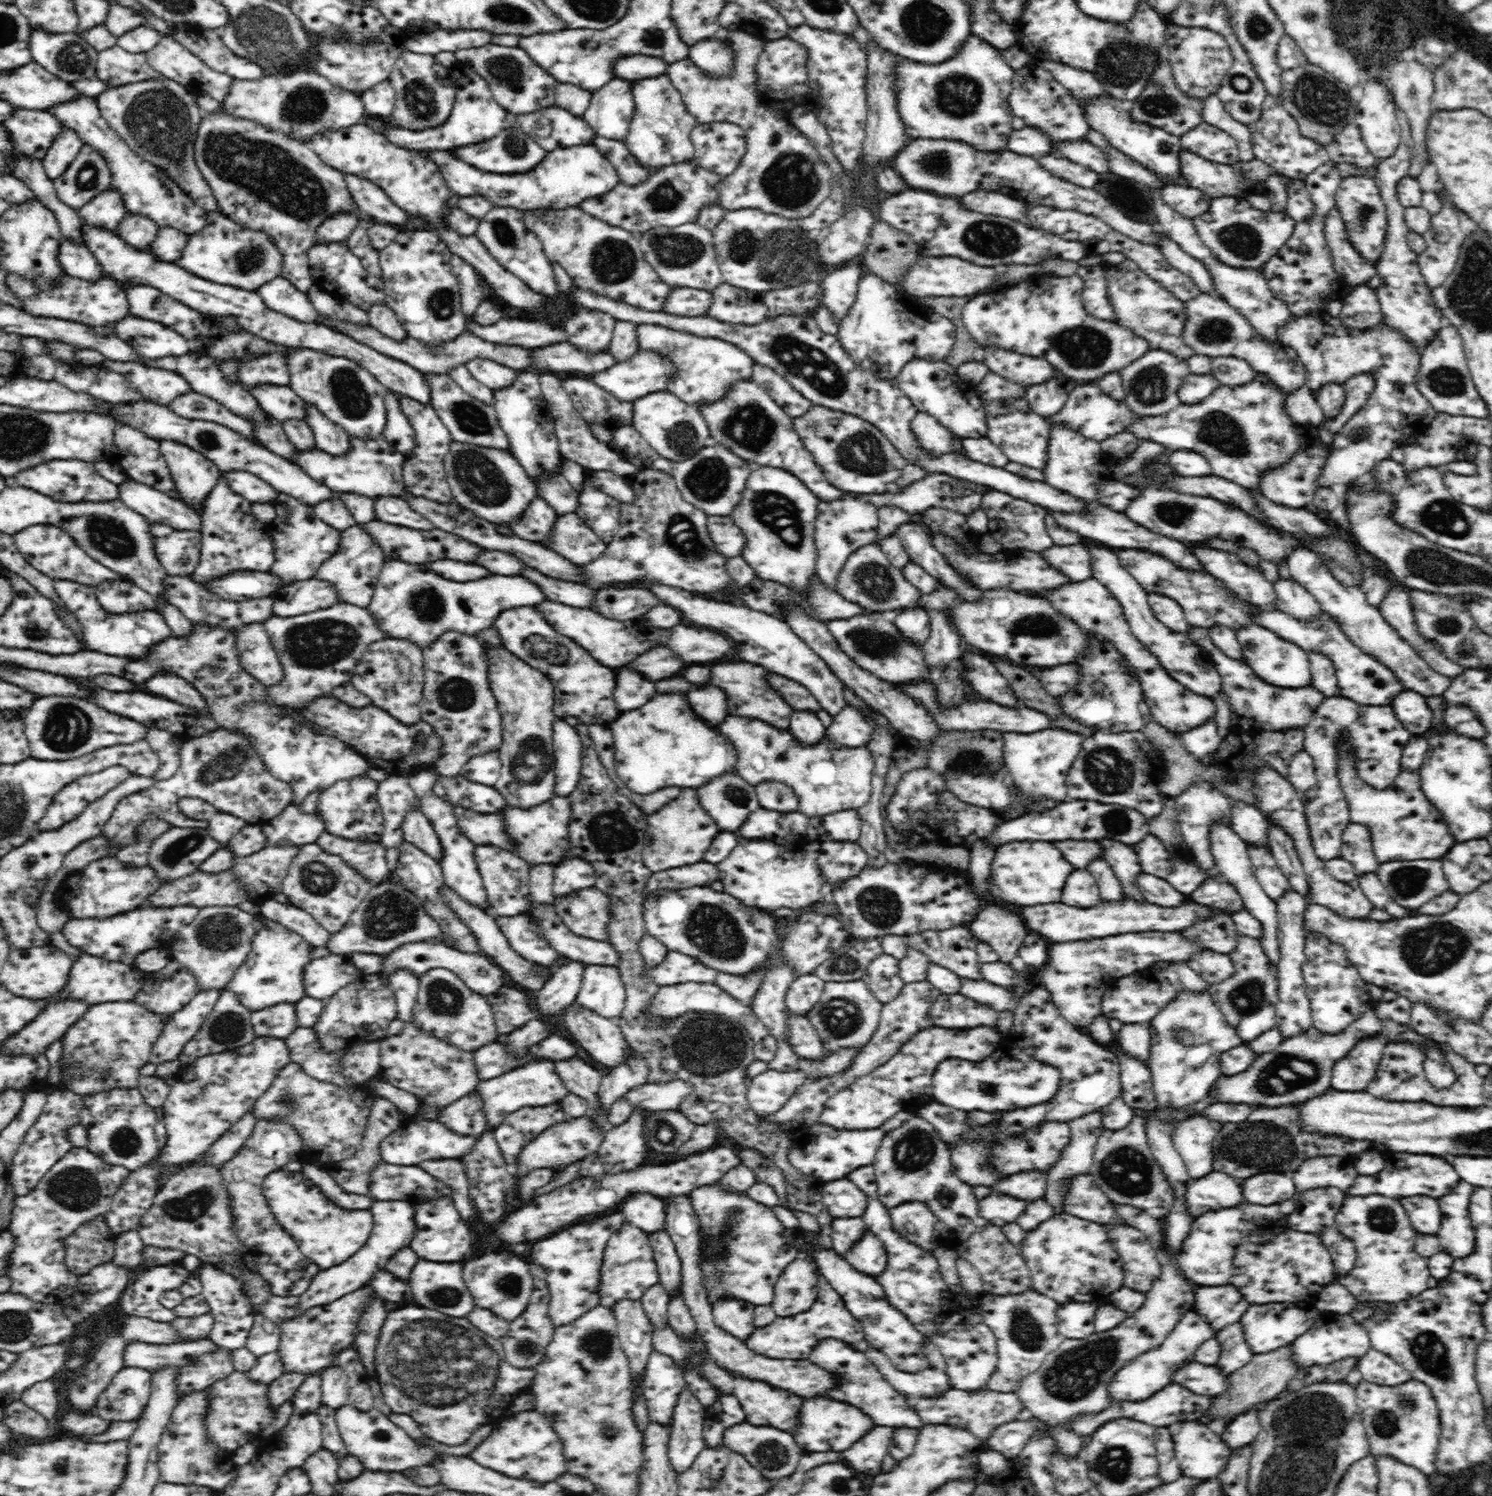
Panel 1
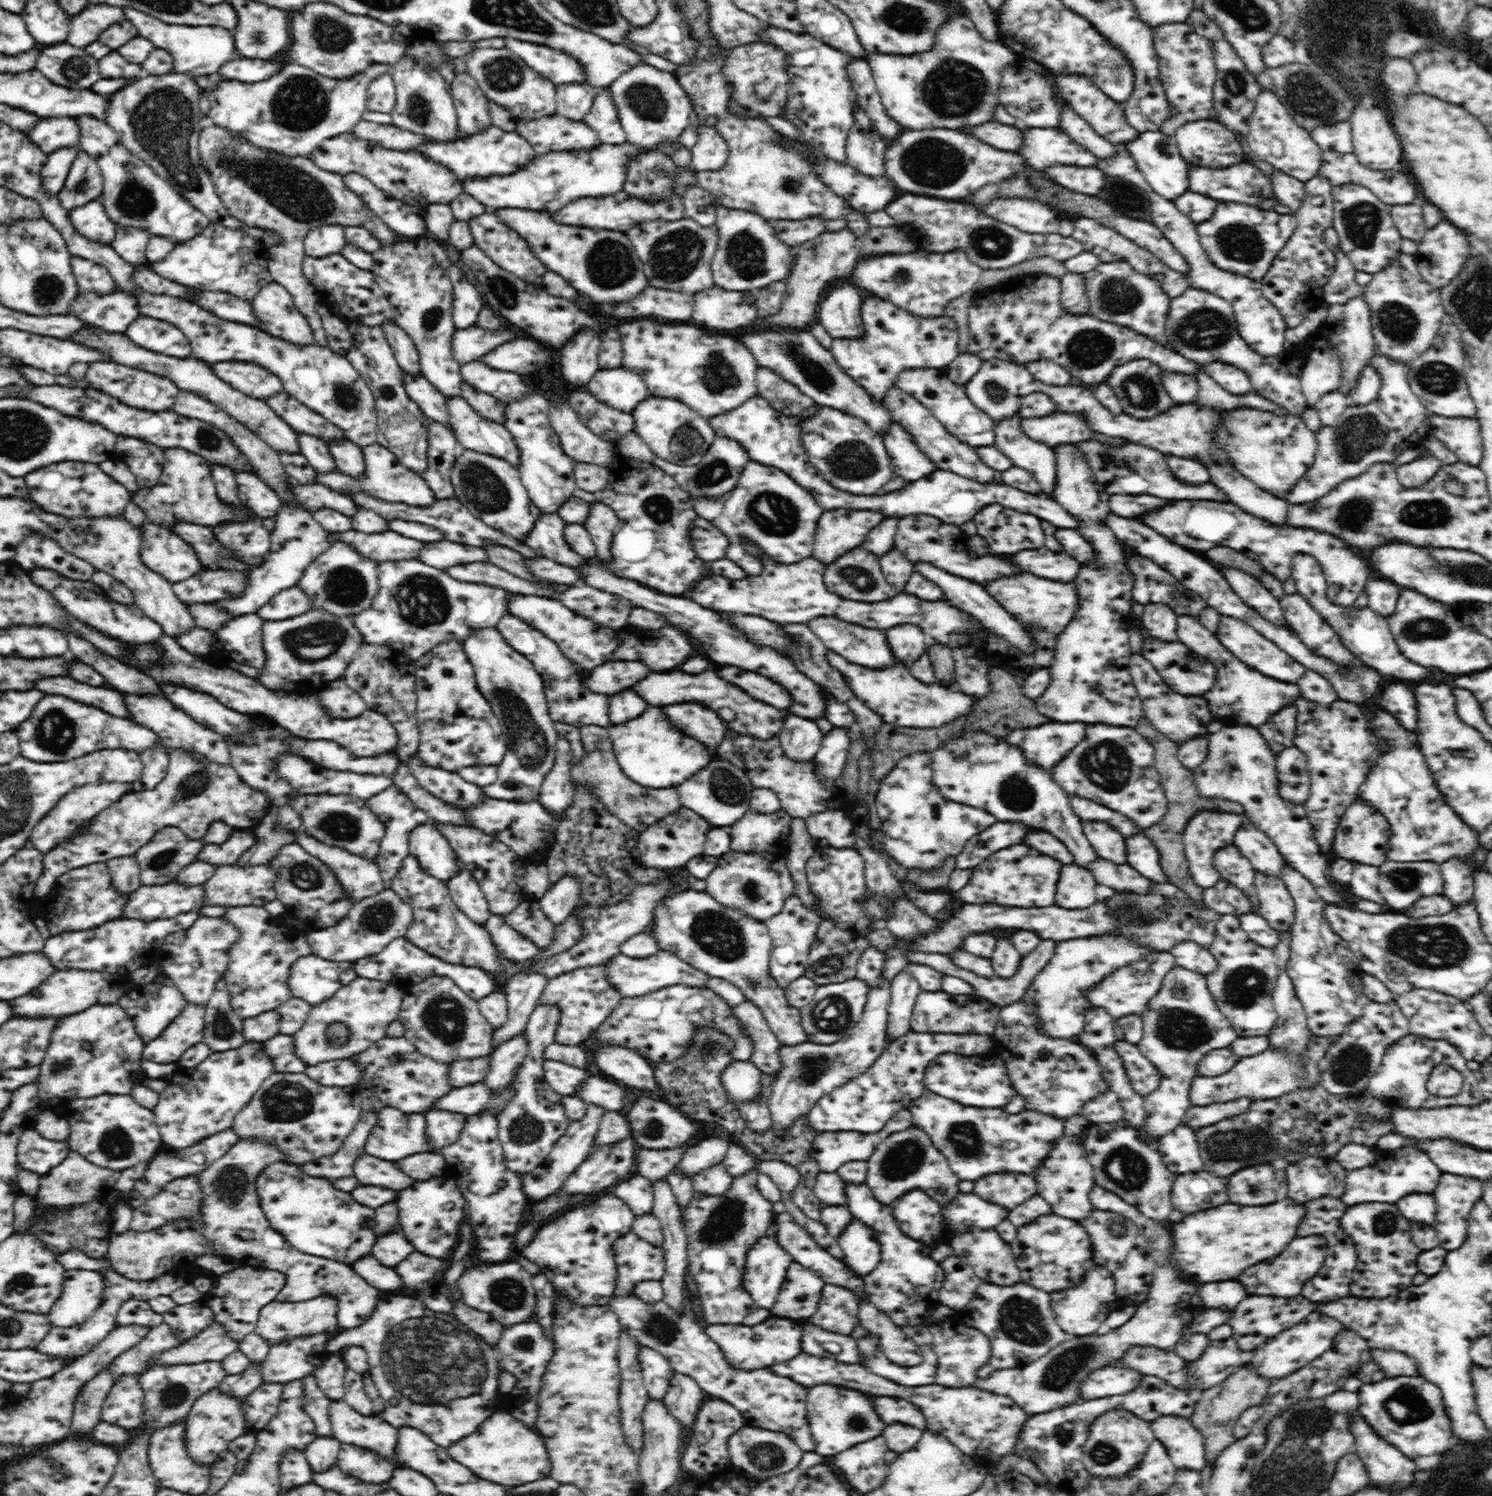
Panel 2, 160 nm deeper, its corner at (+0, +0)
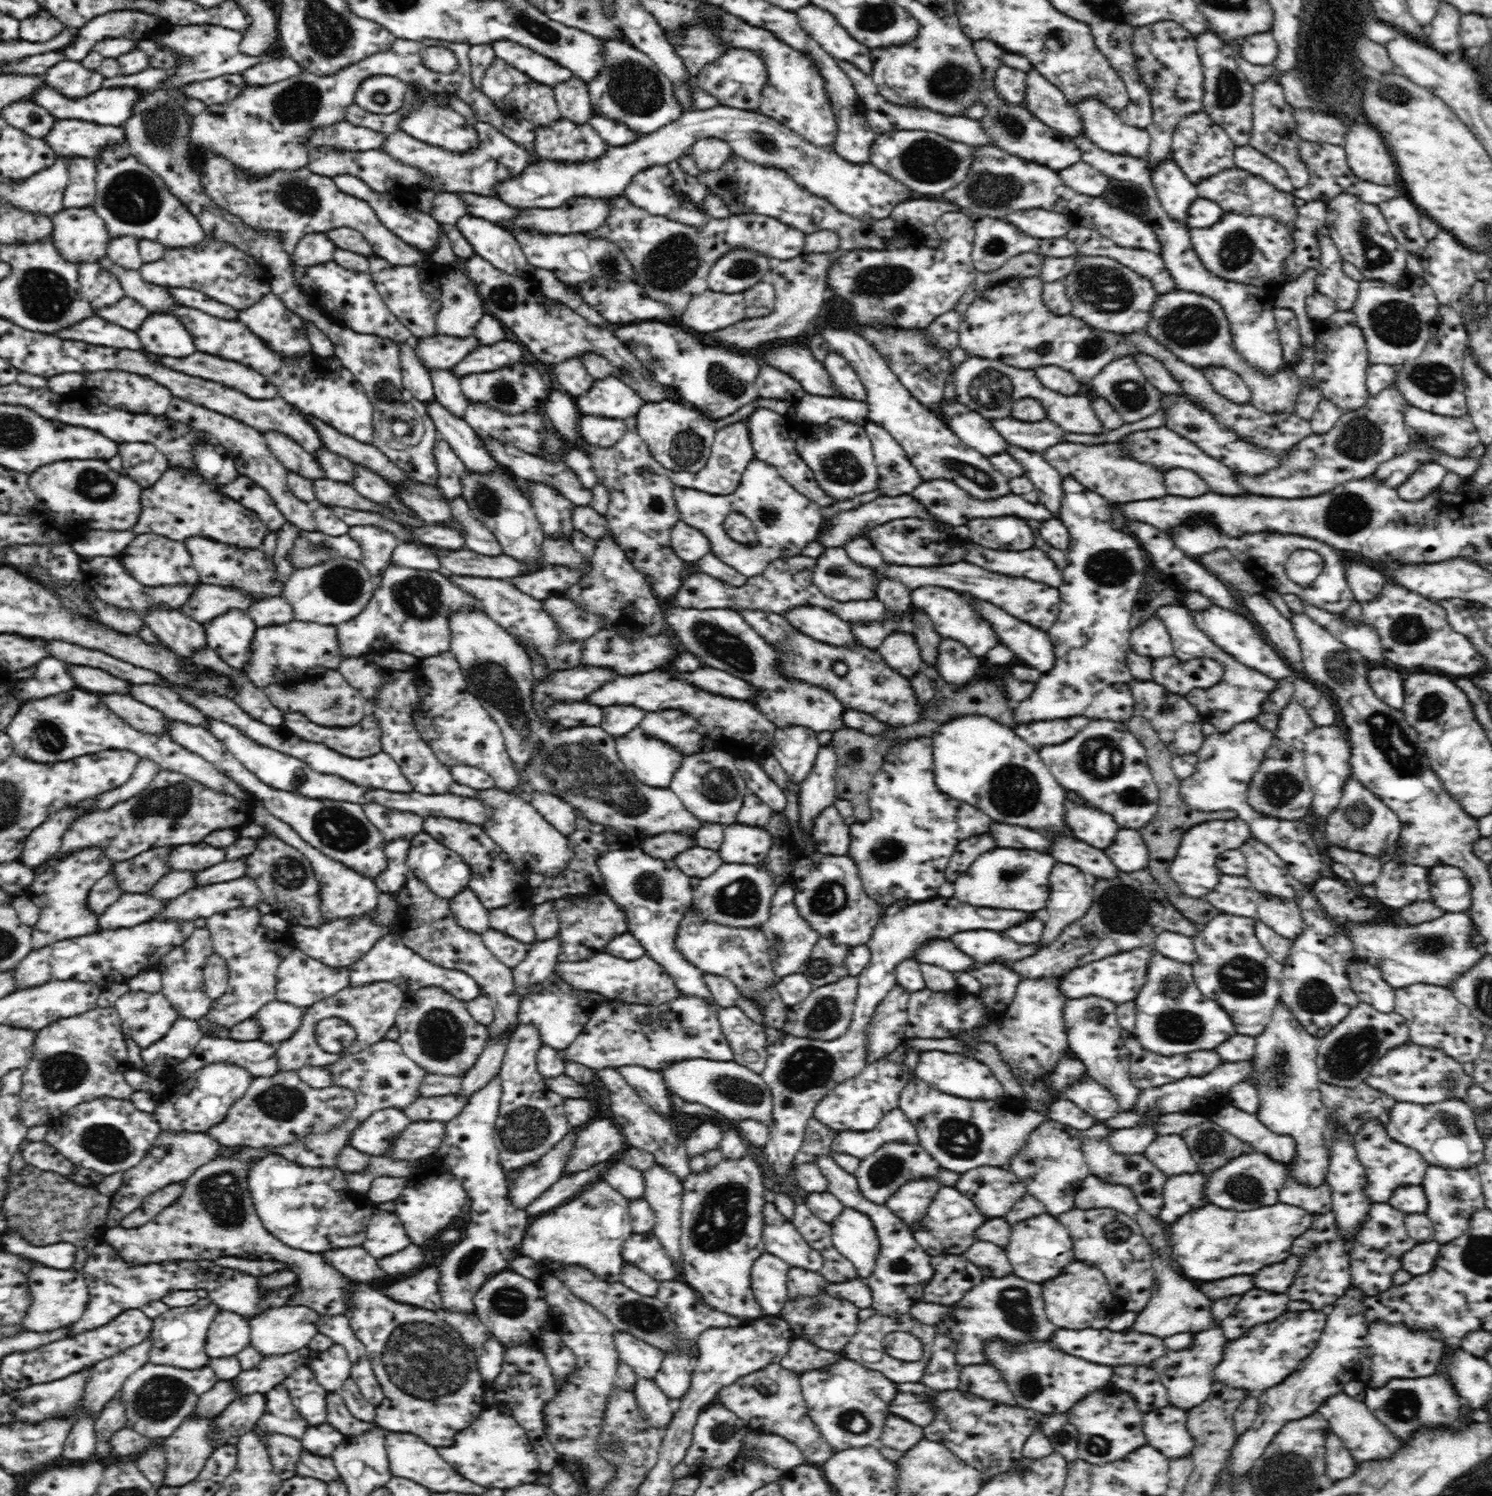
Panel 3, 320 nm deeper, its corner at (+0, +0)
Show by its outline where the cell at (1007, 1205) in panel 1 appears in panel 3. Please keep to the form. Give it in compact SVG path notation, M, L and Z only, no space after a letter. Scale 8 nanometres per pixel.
M944 1186L934 1196L930 1210L926 1212L918 1224L912 1225L910 1229L916 1242L925 1252L928 1252L930 1257L939 1256L943 1253L963 1255L974 1242L974 1231L988 1219L990 1218L982 1216L976 1210L976 1206L966 1196L962 1196L954 1187Z

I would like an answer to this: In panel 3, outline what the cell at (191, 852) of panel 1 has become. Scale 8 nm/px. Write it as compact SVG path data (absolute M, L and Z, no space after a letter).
M172 844L156 846L134 858L114 862L113 873L121 892L147 893L162 876L172 871L167 856L173 848Z

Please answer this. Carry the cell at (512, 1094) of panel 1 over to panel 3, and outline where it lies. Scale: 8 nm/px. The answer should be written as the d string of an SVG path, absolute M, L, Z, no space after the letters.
M459 1094L424 1096L418 1097L401 1111L413 1122L437 1121L446 1124L462 1112L467 1100L468 1096Z

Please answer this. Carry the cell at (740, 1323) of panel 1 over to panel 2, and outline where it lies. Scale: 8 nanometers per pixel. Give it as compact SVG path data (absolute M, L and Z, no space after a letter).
M750 1169L745 1175L735 1176L730 1184L730 1192L724 1196L707 1196L694 1192L694 1200L690 1200L683 1210L683 1220L685 1220L685 1231L687 1234L687 1262L688 1271L693 1276L697 1284L701 1307L703 1308L704 1320L710 1324L735 1324L741 1322L759 1306L754 1299L744 1290L742 1280L744 1280L744 1270L748 1250L762 1238L766 1236L766 1230L770 1222L775 1218L772 1210L772 1202L763 1198L757 1188L758 1169Z

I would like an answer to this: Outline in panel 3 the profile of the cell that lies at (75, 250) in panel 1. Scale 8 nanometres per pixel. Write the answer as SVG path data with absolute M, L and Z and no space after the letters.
M78 263L78 283L78 291L94 311L107 308L126 296L118 277L100 263Z

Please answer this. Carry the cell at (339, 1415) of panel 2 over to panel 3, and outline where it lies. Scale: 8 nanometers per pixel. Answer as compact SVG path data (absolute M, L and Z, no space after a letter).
M339 1391L329 1392L326 1395L327 1422L336 1427L338 1432L345 1438L353 1437L368 1432L377 1424L374 1422L364 1422L352 1416L352 1413L345 1406L342 1395Z

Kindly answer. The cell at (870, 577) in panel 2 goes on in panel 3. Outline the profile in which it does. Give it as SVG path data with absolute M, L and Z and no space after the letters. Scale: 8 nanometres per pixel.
M827 548L815 561L812 582L824 596L838 602L876 598L875 569L856 564L843 548Z

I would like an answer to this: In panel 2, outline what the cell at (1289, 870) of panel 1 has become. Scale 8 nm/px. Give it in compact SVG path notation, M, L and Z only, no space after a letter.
M1288 863L1284 864L1280 878L1295 902L1295 922L1291 927L1290 956L1285 964L1286 974L1291 978L1296 996L1304 1007L1312 1034L1337 1037L1342 1034L1344 1027L1362 1016L1363 1008L1371 1001L1364 993L1361 981L1363 972L1359 967L1358 957L1350 950L1346 940L1332 931L1330 924L1324 917L1326 901L1318 896L1316 888L1306 878L1302 878L1301 874L1296 874L1293 868L1288 866Z

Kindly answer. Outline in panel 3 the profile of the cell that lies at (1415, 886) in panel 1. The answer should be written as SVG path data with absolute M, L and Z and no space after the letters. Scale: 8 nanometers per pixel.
M1388 862L1376 880L1376 896L1390 908L1402 908L1416 900L1431 900L1428 868Z

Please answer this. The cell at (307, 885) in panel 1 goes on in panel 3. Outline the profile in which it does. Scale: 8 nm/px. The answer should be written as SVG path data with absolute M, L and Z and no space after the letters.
M250 822L239 828L242 837L255 838L255 849L245 856L245 876L254 880L273 913L286 920L290 926L319 927L326 921L319 909L319 884L311 862L299 850L274 835L264 835L265 828Z

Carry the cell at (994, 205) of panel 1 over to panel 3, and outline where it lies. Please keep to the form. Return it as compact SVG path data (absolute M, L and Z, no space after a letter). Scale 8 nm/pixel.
M1040 208L1034 212L1012 212L1012 216L1008 216L1006 220L1034 238L1060 238L1066 236L1070 230L1066 216Z

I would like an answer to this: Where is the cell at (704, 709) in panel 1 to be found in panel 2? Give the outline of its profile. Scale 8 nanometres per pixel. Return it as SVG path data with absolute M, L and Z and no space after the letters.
M688 702L666 706L662 712L676 729L702 742L711 754L717 754L718 746L724 740L726 726L716 712L708 710L702 704Z

